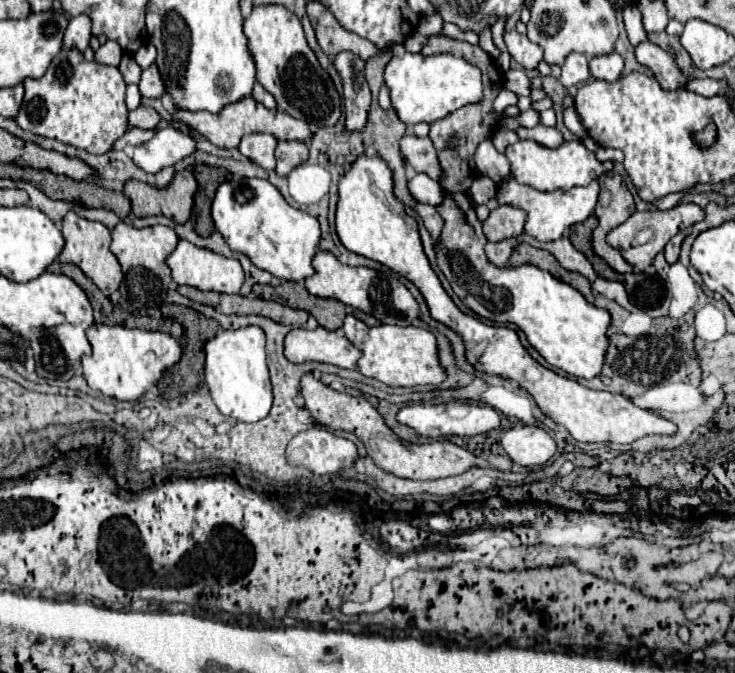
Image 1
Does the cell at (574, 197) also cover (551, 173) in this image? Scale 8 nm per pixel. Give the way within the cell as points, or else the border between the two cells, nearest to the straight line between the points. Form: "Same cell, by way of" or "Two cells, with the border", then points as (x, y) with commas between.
Two cells, with the border (540, 190), (547, 192), (558, 189), (569, 190), (569, 188), (574, 188), (575, 186), (586, 186), (587, 184), (589, 184)

